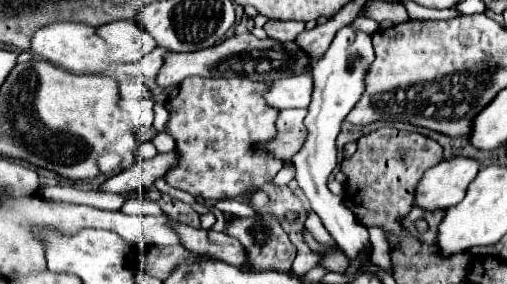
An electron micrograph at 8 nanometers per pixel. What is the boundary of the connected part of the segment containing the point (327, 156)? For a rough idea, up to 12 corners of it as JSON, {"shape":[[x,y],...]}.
{"shape":[[337,31],[313,65],[297,185],[349,259],[369,233],[329,191],[335,139],[365,91],[369,33]]}

